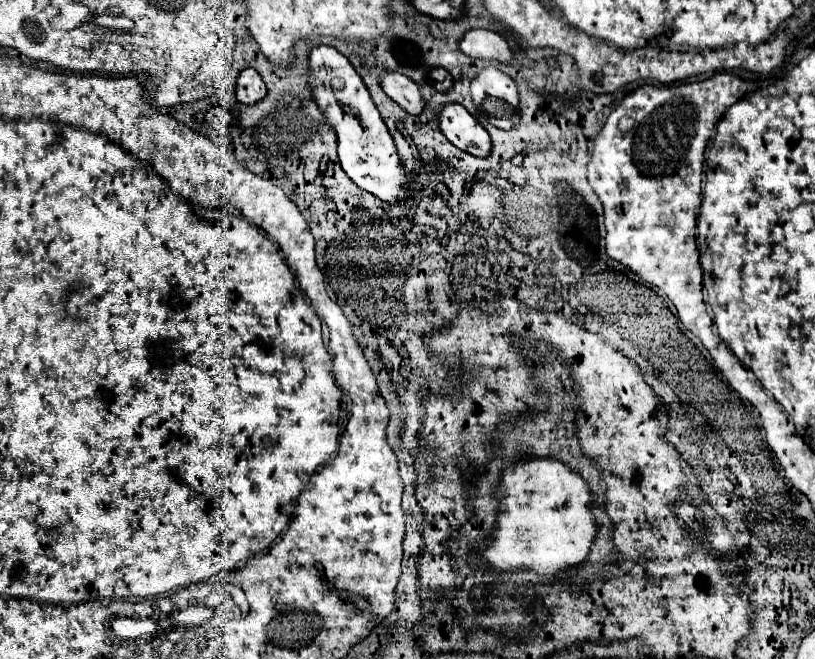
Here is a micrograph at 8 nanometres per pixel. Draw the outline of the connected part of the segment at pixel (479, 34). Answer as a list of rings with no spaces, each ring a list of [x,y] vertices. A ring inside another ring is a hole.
[[[484,28],[468,30],[458,40],[458,48],[470,58],[486,58],[486,60],[494,58],[500,62],[508,62],[512,58],[512,52],[506,40],[500,34],[492,30],[484,30]]]

